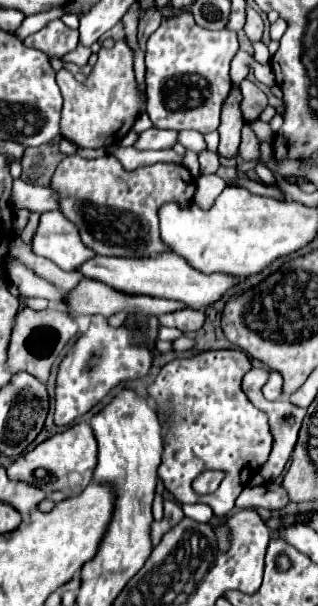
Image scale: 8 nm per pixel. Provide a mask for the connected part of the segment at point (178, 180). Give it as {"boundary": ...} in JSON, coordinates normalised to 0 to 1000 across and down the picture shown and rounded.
{"boundary":[[[233,254],[182,271],[157,307],[189,317],[189,350],[245,373],[277,409],[314,422],[421,426],[535,416],[509,403],[497,343],[522,333],[591,343],[616,317],[616,294],[572,271],[497,267],[403,284],[358,257],[264,264]]]}

